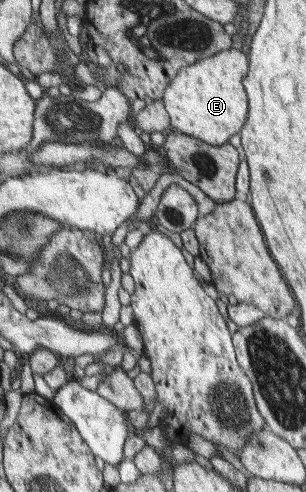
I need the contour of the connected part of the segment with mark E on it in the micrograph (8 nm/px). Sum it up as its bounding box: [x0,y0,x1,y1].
[160,48,249,146]

